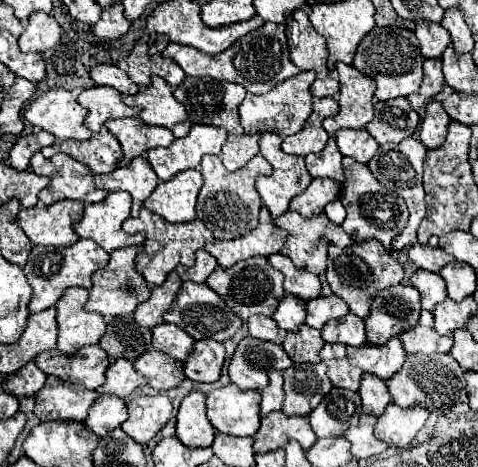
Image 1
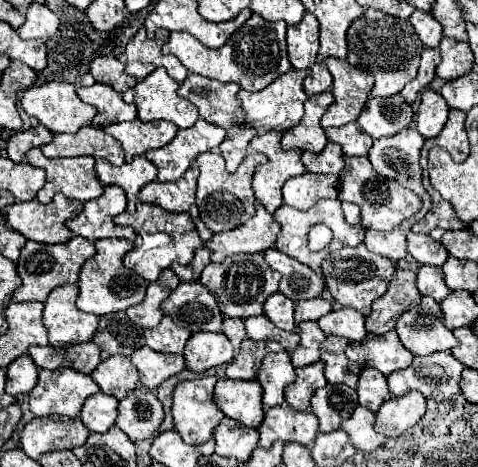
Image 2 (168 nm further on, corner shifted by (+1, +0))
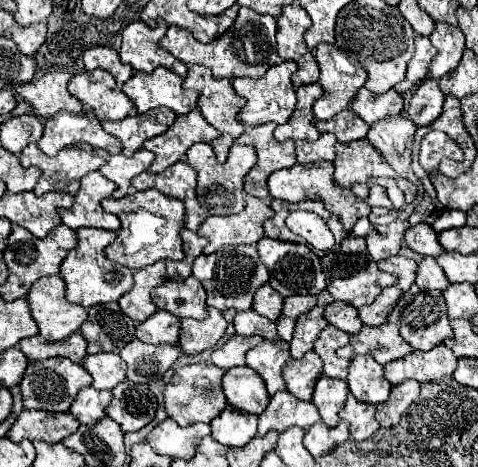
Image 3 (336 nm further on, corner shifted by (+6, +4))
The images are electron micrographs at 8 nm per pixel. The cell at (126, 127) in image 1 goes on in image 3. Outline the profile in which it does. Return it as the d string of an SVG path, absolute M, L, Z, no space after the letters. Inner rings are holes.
M153 109L147 113L137 113L137 115L127 115L121 121L103 121L103 129L121 139L123 143L123 155L131 157L135 151L143 147L147 139L153 139L161 133L165 133L171 123L175 121L175 113L171 109Z

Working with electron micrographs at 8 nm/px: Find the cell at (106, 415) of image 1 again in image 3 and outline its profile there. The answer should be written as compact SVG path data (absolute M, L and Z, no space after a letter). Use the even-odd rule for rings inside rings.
M85 387L77 393L71 413L83 425L93 425L105 417L105 407L111 401L111 391L97 391L93 387Z

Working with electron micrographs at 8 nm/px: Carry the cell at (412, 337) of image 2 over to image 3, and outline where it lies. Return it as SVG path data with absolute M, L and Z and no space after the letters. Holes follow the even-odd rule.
M415 283L409 287L407 293L401 295L401 299L397 301L397 305L393 307L393 311L389 313L387 321L397 323L401 329L401 337L407 339L407 343L417 349L417 351L429 351L437 345L441 345L449 335L451 335L451 325L449 325L449 317L447 317L447 305L443 299L443 293L437 289L425 291L419 289Z

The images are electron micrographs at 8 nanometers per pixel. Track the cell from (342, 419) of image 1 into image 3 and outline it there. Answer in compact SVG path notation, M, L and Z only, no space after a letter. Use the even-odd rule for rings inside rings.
M321 377L315 385L313 403L319 407L321 419L327 427L337 427L339 423L339 411L345 407L345 399L349 395L347 381Z

